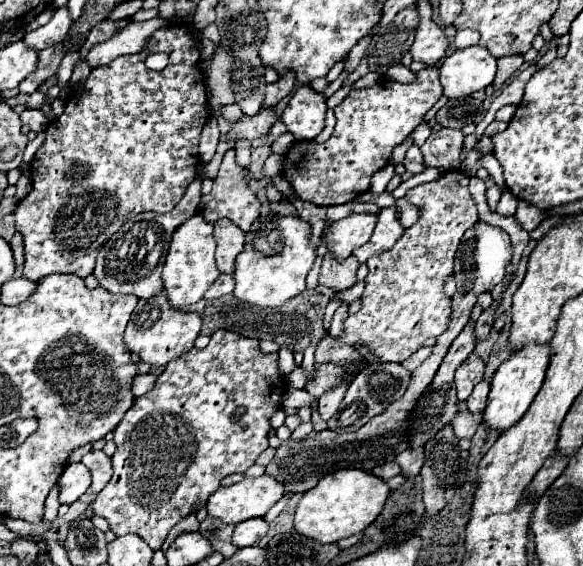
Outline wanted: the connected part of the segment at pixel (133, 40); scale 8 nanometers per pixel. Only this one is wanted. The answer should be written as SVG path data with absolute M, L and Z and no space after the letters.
M163 17L143 22L132 21L111 39L93 45L93 49L87 53L87 63L95 69L95 67L101 67L105 63L111 63L119 55L141 53L143 47L147 45L149 37L153 35L153 31L163 29L165 25L169 25L169 21L163 19Z

